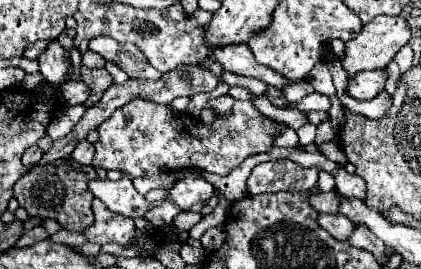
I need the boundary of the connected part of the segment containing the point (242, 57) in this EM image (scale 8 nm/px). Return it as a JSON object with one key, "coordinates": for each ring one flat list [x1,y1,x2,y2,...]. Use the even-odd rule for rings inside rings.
{"coordinates":[[227,45,225,49,215,49,211,53,211,57,217,59,223,65,225,71,261,79,267,85,273,85,277,89,283,89,283,87,293,83,287,77,283,77,279,71,275,71,275,69,267,67,267,65,257,63,253,53,249,51,249,45]]}

